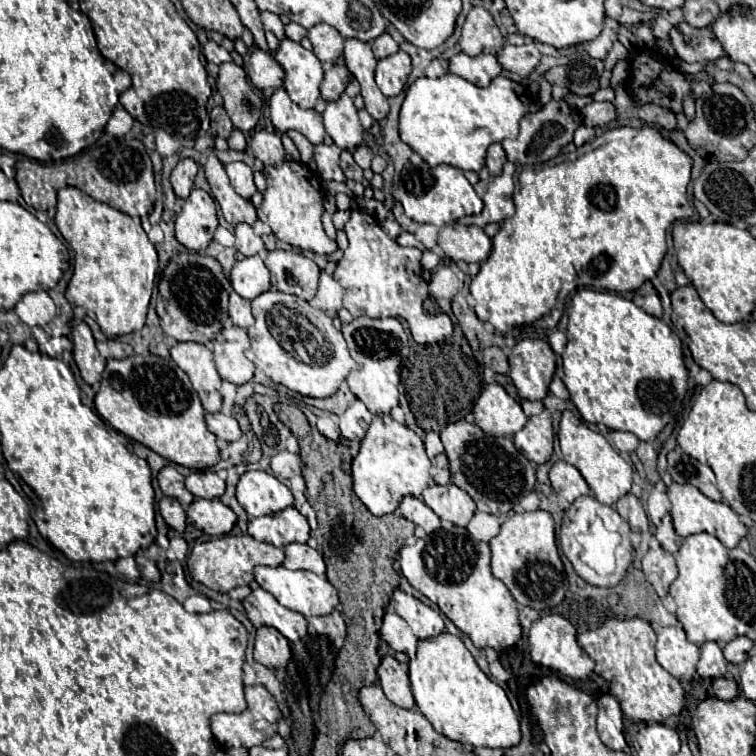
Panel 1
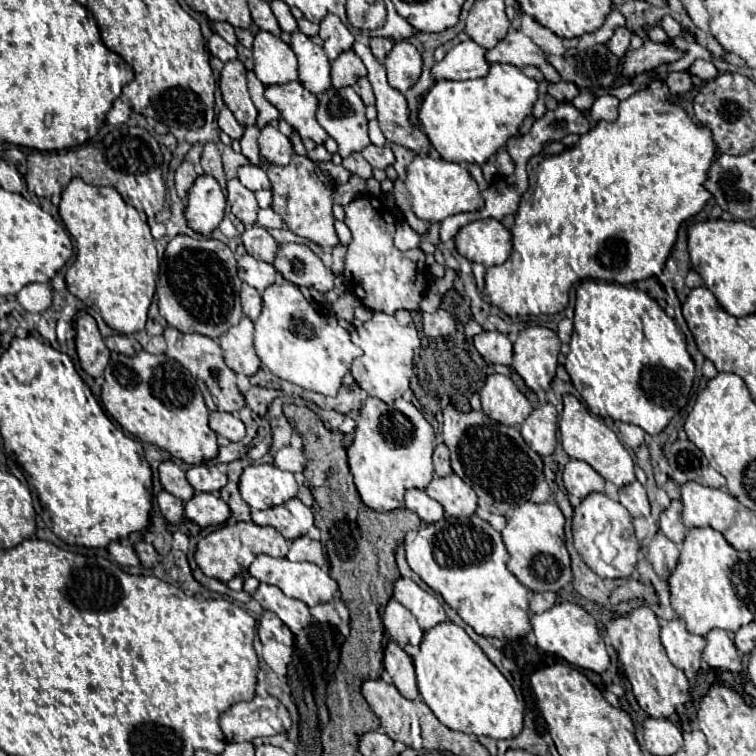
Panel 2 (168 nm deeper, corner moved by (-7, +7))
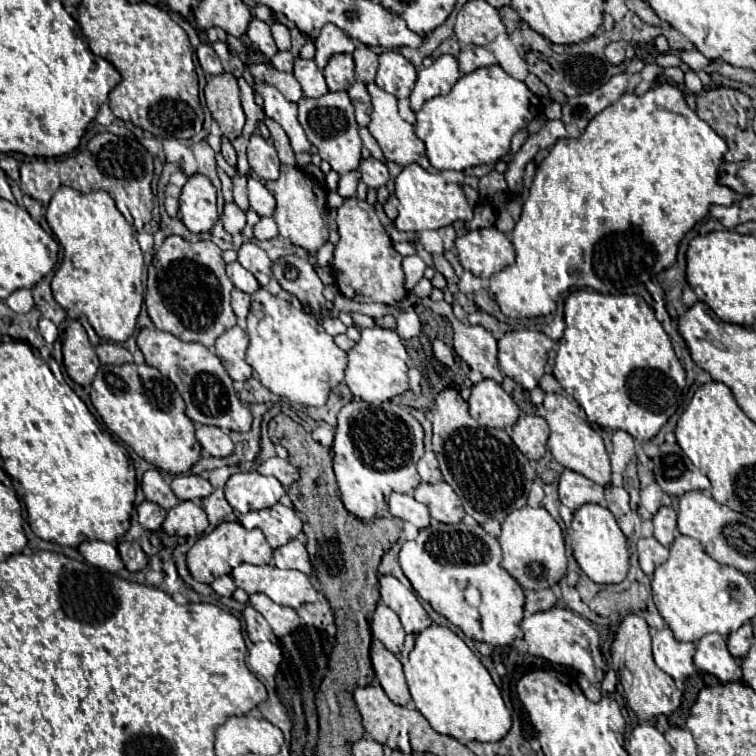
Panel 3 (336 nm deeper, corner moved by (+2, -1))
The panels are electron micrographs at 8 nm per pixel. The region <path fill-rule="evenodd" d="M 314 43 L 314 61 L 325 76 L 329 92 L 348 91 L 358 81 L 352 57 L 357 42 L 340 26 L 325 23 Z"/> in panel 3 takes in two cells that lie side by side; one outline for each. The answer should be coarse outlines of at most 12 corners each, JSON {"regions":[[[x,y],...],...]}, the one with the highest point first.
{"regions":[[[325,23],[314,43],[321,70],[333,55],[354,53],[357,44],[334,23]],[[352,54],[333,55],[322,69],[329,92],[358,81]]]}

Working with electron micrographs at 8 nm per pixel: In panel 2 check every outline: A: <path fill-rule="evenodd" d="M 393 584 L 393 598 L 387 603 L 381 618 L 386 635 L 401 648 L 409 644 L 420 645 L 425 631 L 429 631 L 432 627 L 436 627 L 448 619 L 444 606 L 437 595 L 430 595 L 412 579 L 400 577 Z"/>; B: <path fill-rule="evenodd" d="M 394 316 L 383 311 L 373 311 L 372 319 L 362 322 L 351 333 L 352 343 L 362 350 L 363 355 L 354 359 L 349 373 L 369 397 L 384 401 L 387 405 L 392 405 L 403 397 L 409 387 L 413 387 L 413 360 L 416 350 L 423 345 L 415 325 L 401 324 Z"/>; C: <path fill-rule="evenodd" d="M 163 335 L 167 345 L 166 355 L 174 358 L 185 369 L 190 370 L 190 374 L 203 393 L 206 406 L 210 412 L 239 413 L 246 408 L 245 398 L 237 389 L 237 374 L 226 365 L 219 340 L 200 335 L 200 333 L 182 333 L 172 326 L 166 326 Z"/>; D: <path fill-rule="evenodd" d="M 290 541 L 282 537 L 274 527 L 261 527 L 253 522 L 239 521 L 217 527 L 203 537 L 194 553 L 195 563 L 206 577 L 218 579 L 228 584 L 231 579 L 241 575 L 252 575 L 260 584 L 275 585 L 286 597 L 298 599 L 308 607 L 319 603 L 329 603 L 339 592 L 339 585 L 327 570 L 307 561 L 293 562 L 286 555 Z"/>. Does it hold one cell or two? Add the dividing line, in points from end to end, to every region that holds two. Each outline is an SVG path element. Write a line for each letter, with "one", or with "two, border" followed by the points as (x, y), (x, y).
A: two, border (393, 599), (397, 600), (413, 616), (417, 624), (424, 631)
B: one
C: one
D: two, border (285, 557), (260, 554), (247, 567), (246, 573)

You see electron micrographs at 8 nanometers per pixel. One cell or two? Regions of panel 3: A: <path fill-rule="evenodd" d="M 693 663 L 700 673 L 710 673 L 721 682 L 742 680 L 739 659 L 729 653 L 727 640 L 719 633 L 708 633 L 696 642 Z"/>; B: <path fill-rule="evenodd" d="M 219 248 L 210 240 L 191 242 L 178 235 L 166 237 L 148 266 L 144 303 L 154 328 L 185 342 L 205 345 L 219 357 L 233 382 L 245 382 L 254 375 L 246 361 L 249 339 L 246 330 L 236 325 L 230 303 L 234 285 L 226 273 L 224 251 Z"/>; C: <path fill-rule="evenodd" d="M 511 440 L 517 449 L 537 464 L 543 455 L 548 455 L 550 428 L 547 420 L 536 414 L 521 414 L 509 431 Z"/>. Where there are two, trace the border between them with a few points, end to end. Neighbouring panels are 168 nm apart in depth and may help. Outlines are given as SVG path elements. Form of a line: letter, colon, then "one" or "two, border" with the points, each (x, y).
A: one
B: two, border (235, 325), (227, 328), (214, 341), (213, 349)
C: one

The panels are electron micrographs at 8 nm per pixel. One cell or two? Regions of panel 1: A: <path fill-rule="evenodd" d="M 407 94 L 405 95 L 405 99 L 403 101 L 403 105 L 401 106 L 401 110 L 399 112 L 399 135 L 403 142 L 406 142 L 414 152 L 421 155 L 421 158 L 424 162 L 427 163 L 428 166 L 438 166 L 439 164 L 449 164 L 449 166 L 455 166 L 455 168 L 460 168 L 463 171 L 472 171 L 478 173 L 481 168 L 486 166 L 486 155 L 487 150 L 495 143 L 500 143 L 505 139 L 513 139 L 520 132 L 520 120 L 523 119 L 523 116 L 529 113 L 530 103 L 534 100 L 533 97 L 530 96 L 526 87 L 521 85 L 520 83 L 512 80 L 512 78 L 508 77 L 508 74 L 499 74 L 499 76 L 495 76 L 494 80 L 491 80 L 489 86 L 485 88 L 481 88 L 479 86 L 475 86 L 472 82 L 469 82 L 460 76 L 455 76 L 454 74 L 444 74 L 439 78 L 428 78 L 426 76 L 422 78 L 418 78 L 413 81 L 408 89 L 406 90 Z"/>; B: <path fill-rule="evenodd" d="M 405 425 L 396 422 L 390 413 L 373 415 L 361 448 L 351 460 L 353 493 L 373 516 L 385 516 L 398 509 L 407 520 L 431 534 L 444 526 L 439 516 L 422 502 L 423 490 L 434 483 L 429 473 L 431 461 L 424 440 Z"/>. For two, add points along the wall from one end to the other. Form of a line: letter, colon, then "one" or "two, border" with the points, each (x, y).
A: one
B: two, border (421, 499), (412, 495), (405, 495), (399, 502), (398, 508)

